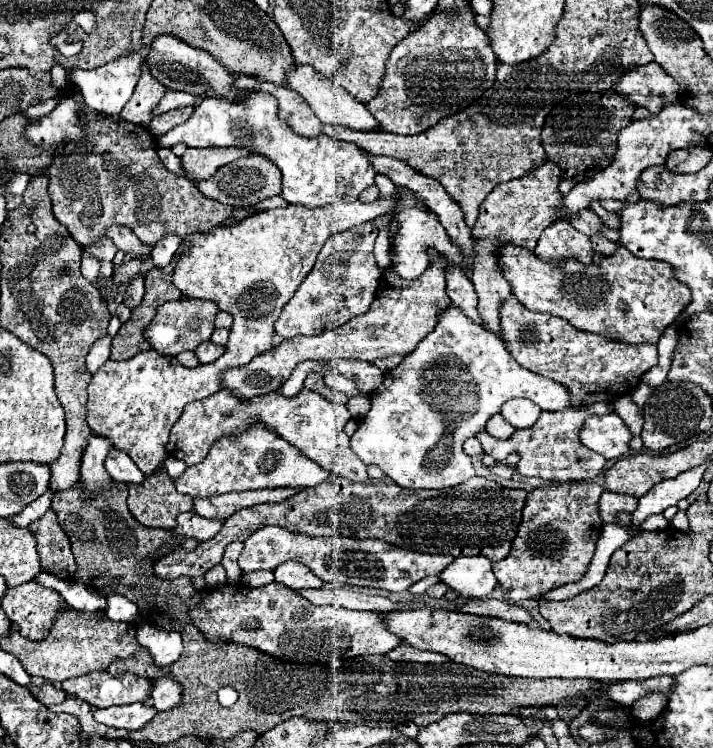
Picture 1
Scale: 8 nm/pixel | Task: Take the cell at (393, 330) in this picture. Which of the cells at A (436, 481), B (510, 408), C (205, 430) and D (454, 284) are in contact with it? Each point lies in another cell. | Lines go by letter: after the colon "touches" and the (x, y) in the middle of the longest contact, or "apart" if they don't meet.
A: touches (428, 332)
B: apart
C: touches (248, 398)
D: touches (445, 282)

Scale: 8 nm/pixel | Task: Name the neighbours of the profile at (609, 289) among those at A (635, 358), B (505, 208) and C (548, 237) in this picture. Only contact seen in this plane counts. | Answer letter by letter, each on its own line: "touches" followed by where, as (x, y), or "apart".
A: touches (578, 328)
B: touches (499, 265)
C: touches (560, 259)

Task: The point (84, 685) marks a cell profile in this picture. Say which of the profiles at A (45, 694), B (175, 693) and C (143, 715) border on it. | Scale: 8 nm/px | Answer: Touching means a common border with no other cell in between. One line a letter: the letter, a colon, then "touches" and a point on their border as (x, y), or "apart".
A: touches (64, 690)
B: touches (152, 687)
C: touches (120, 705)

